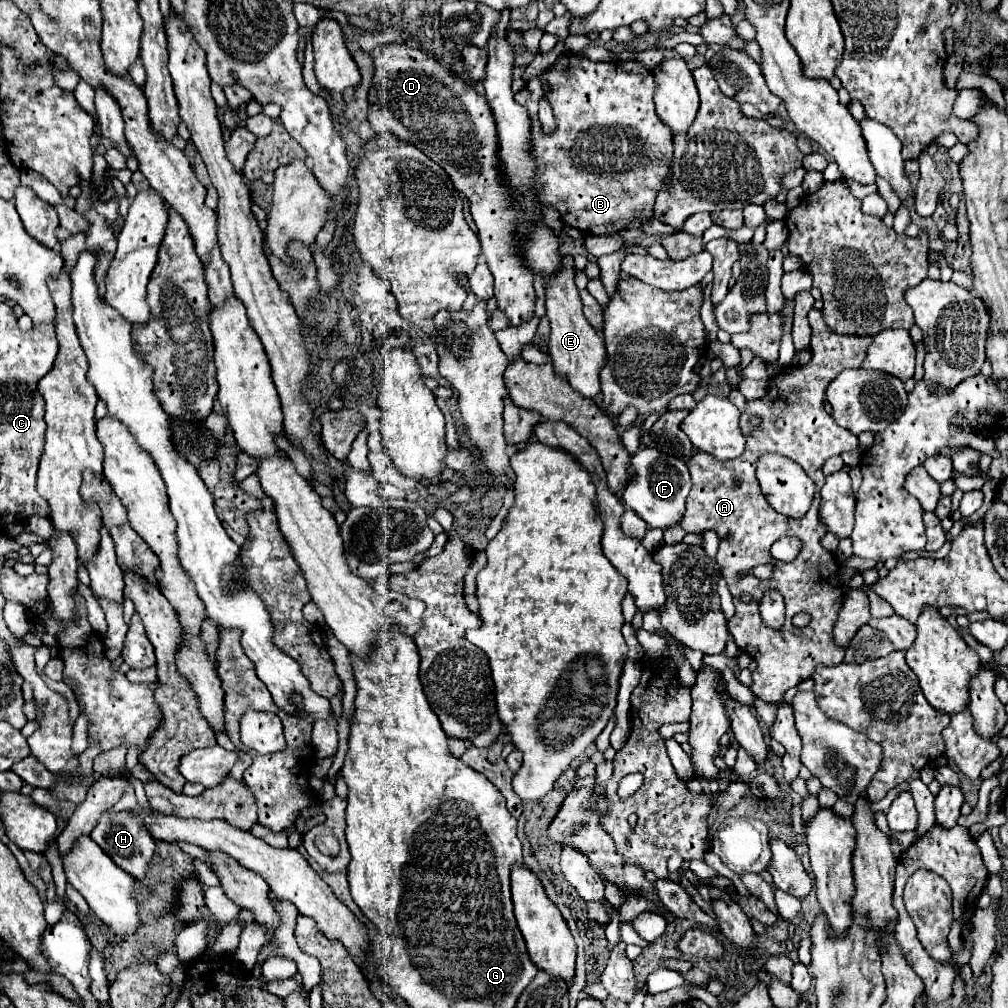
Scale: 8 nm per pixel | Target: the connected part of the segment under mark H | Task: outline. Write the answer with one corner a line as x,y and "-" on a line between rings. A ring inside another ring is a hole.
126,810
124,812
106,812
98,820
98,824
90,836
122,870
126,870
134,878
144,878
156,844
154,844
154,838
150,836
150,832
146,830
146,826
142,826
142,822
138,822
138,818
134,818
134,814
130,814

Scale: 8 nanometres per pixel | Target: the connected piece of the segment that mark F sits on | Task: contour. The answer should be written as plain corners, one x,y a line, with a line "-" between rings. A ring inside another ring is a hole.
640,448
632,458
632,466
636,470
636,478
622,492
624,504
630,506
648,524
648,528
666,530
676,526
682,520
686,496
690,492
690,474
686,464
676,456
668,456
652,448

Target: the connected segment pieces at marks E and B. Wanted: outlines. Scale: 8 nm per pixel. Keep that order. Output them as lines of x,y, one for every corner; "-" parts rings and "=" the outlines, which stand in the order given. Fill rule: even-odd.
562,256
564,270
558,270
550,282
544,282
546,296
546,316
550,320
550,356
554,370
564,376
570,386
586,398
594,398
600,392
600,370
606,364
606,348
604,338
598,334
586,320
582,312
582,300
578,296
578,288
574,284
576,268
572,256
=
564,52
558,56
556,64
546,72
546,76
550,76
550,90
544,92
542,90
542,82
538,78
530,80
524,90
520,90
514,100
518,104
522,104
528,114
530,114
530,122
532,122
532,154
534,154
534,160
536,160
536,166
538,166
538,182
542,182
542,194
538,194
538,202
542,202
542,208
546,206
554,206
560,216
564,218
564,222
572,228
578,228
586,234
616,234
620,232
622,228
626,228
628,224
628,218
634,218
634,216
640,216
644,220
650,220
654,218
654,212
652,212
652,206
654,206
654,200
662,188
662,178
666,174
670,174
670,162
672,162
672,154
674,154
674,144
672,144
672,130
670,126
666,126
656,110
654,110
654,76
648,68
640,66
640,62
636,60
630,60
630,62
592,62
592,60
586,60
578,54
570,54
570,52
-
540,98
546,98
554,110
554,118
556,118
556,132
546,136
542,130
540,130
540,122
538,122
538,102

